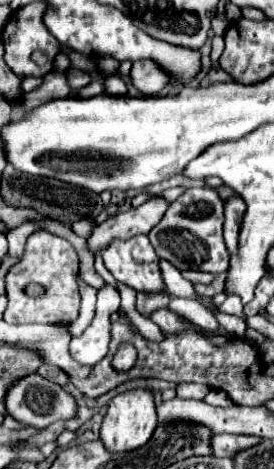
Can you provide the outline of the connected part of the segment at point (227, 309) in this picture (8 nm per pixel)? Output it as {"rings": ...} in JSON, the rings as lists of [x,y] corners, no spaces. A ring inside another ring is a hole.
{"rings":[[[227,297],[227,301],[225,301],[223,305],[219,305],[217,309],[219,309],[219,311],[223,311],[223,313],[235,315],[235,317],[239,317],[239,319],[247,321],[247,317],[245,317],[245,313],[243,313],[243,305],[241,305],[239,297]]]}

